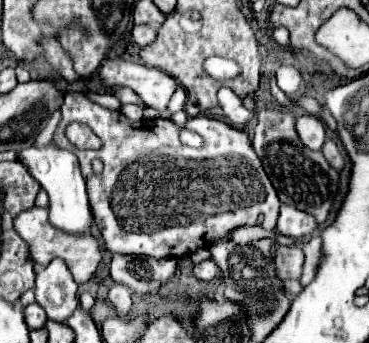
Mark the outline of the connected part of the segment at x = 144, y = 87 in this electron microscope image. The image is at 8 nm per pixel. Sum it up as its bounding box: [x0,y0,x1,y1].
[98,58,178,116]

